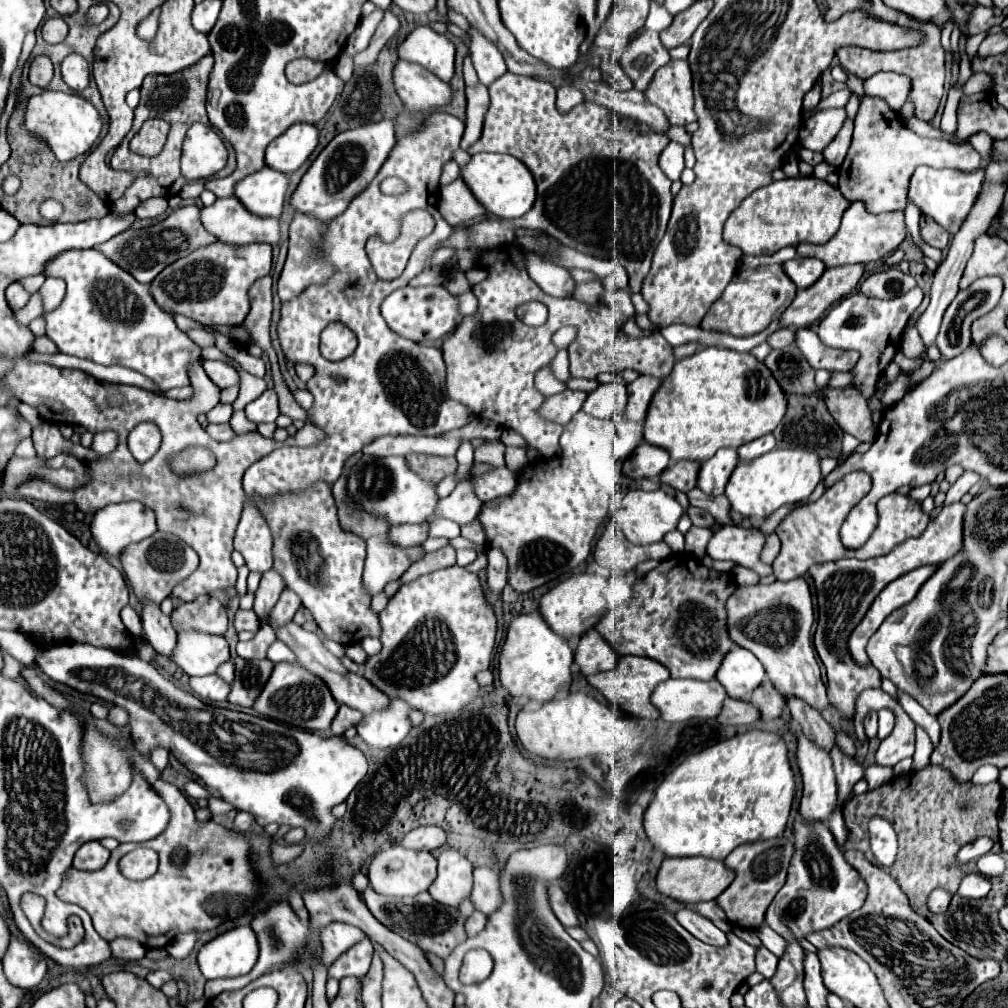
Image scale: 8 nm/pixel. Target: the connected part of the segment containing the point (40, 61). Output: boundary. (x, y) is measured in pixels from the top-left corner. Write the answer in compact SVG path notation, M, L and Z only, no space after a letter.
M40 55L40 57L36 57L34 61L32 61L32 65L30 65L30 83L32 85L36 85L36 87L42 87L42 89L46 89L48 87L48 83L52 81L52 77L54 77L54 67L52 67L52 61L48 59L48 57L44 57L44 55Z

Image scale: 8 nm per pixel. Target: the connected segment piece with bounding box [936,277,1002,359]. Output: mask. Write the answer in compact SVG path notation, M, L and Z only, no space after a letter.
M982 277L982 279L974 281L968 289L958 291L958 295L954 297L954 301L950 303L950 307L944 313L942 327L940 327L940 333L936 339L936 347L940 349L944 359L952 359L952 357L960 355L970 345L972 321L978 319L980 315L986 315L988 311L992 311L992 307L996 307L1000 295L1002 295L1002 281L998 277Z

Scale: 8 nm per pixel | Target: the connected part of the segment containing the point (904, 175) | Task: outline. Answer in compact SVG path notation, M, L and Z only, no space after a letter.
M864 95L854 117L852 145L844 163L838 167L838 189L842 195L846 195L850 201L864 201L872 213L904 209L908 179L918 165L952 167L962 173L970 173L982 167L982 157L968 143L956 145L916 135L898 119L896 111L892 111L882 97Z

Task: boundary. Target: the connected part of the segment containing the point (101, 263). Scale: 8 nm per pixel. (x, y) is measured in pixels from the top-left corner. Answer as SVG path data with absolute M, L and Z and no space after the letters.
M96 249L66 251L64 255L60 255L60 259L52 261L52 267L48 267L46 275L62 277L66 281L64 301L54 311L44 313L46 335L56 343L60 353L90 359L98 365L122 365L134 369L152 379L162 391L190 385L186 369L200 355L200 347L192 339L188 339L188 335L176 327L174 319L156 305L154 297L148 291L150 285L138 283L128 271L118 267L112 259Z

